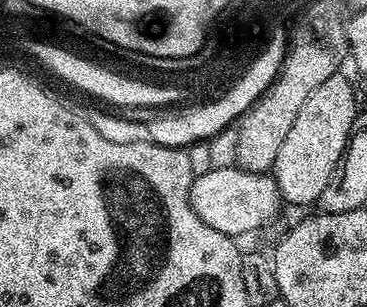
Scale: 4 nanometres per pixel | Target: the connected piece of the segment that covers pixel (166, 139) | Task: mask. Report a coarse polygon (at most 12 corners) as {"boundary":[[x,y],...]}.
{"boundary":[[288,33],[217,104],[155,116],[145,136],[186,149],[233,126],[274,82]]}

